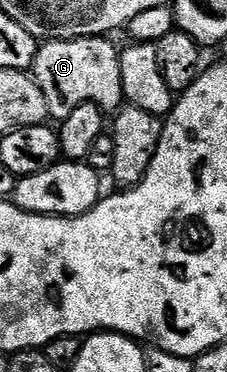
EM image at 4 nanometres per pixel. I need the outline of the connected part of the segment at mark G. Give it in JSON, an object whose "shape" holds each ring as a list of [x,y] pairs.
{"shape":[[[91,35],[85,39],[50,39],[39,44],[30,74],[38,89],[42,89],[42,97],[46,97],[46,109],[53,120],[70,117],[78,105],[87,103],[98,104],[105,113],[120,110],[125,102],[120,51],[110,40]]]}

